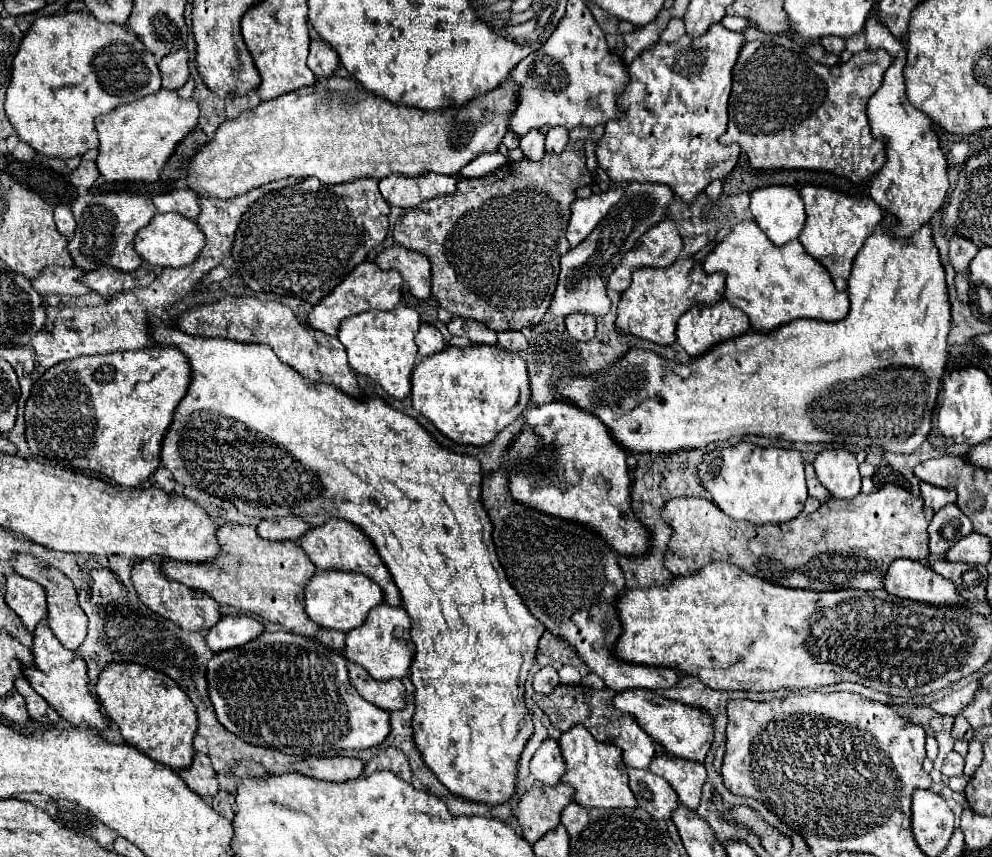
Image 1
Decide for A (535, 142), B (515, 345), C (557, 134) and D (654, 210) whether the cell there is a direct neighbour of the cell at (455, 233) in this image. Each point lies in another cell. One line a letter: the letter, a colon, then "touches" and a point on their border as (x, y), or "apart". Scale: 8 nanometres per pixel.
A: touches (535, 160)
B: touches (509, 329)
C: touches (560, 152)
D: touches (557, 279)

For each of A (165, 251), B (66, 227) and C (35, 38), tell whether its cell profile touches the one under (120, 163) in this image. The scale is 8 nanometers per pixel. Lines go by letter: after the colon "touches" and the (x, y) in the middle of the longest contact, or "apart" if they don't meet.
A: apart
B: apart
C: touches (116, 107)

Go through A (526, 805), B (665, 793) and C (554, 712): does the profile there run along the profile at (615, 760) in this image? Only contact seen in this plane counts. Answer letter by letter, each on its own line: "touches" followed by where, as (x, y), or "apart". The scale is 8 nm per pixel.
A: touches (571, 786)
B: touches (630, 788)
C: touches (598, 740)

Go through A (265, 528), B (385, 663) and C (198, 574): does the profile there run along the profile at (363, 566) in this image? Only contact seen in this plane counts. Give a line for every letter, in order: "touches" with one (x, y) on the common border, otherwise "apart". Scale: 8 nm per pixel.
A: touches (303, 534)
B: touches (391, 604)
C: touches (307, 554)

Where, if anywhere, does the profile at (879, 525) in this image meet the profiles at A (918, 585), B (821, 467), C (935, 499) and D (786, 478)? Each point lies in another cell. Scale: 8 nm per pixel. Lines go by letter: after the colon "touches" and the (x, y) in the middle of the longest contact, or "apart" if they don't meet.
A: touches (894, 560)
B: touches (844, 498)
C: touches (925, 505)
D: touches (747, 520)

